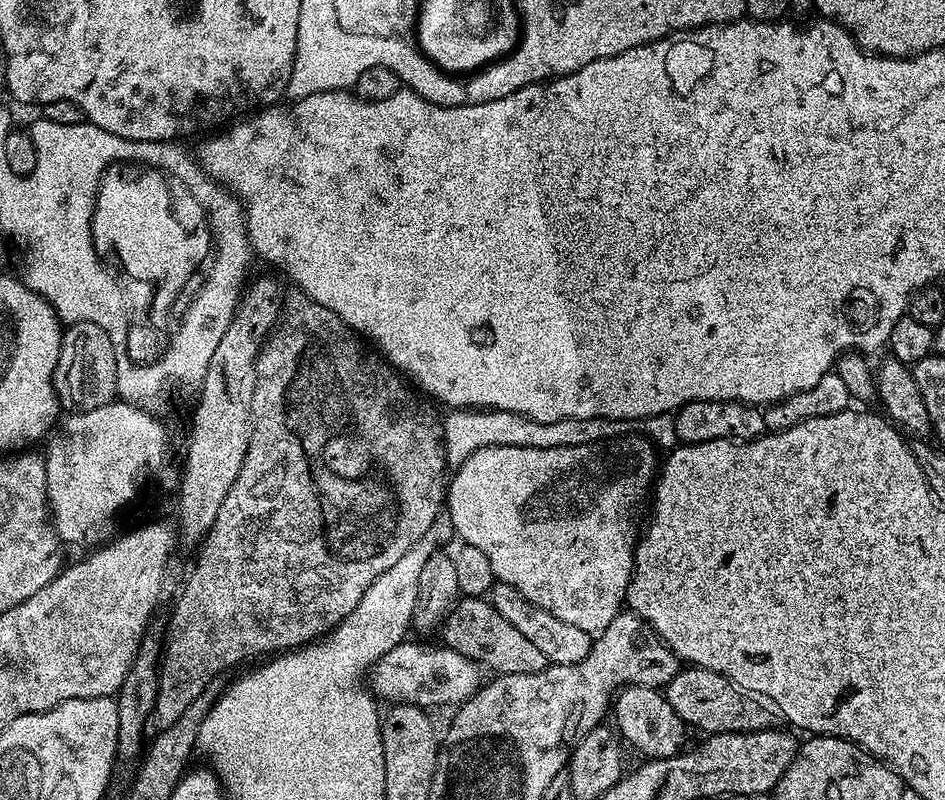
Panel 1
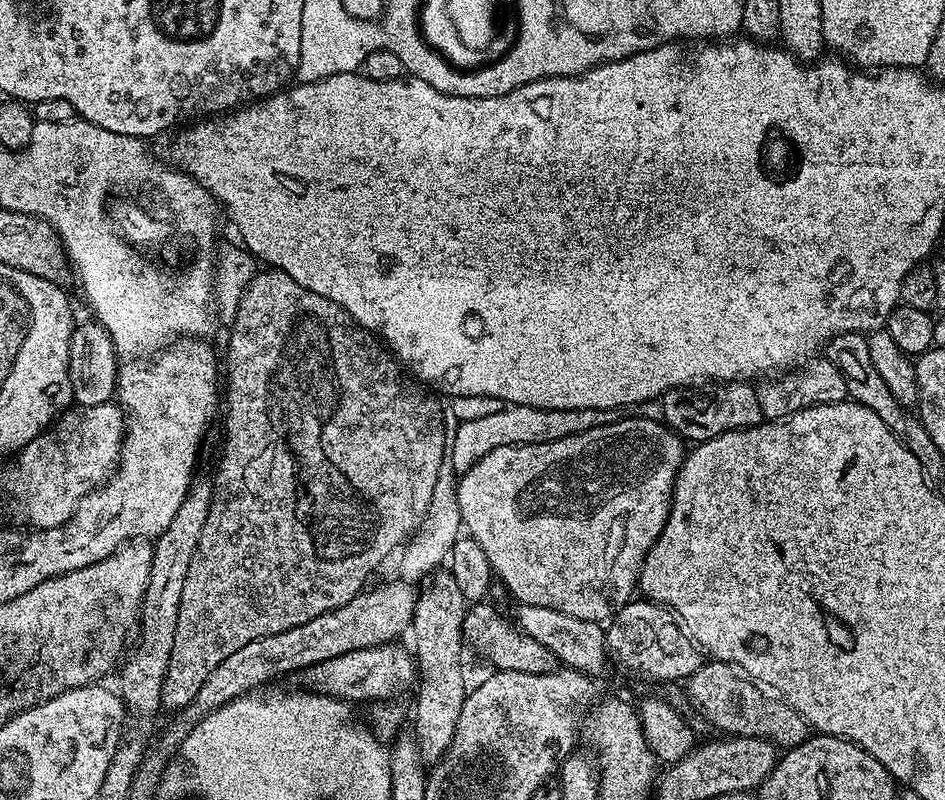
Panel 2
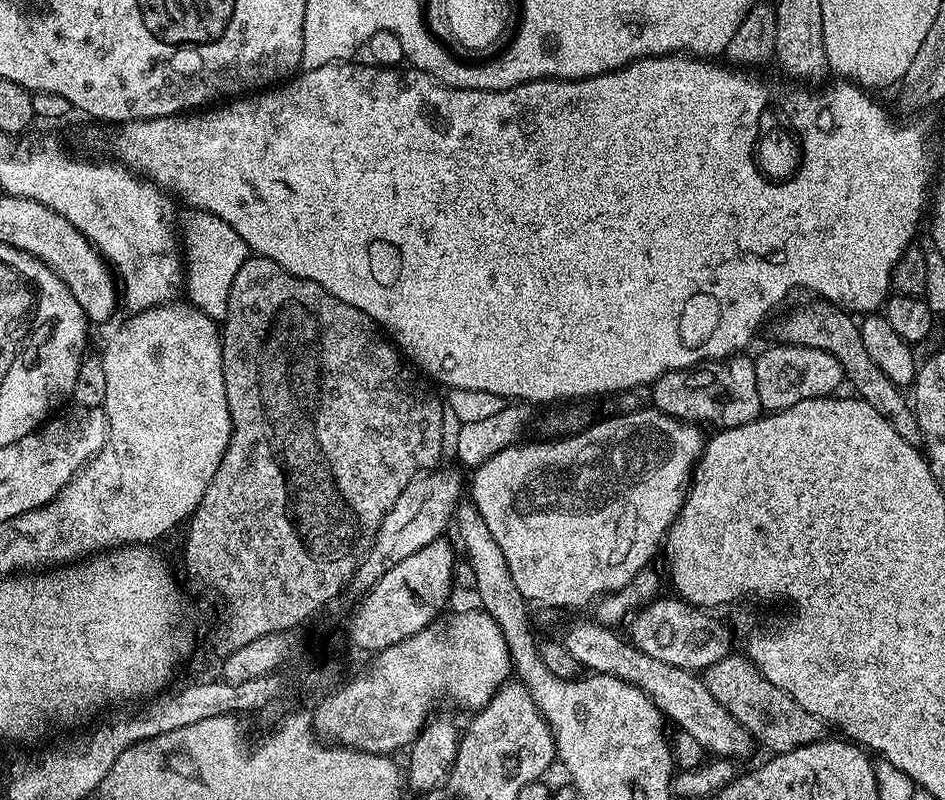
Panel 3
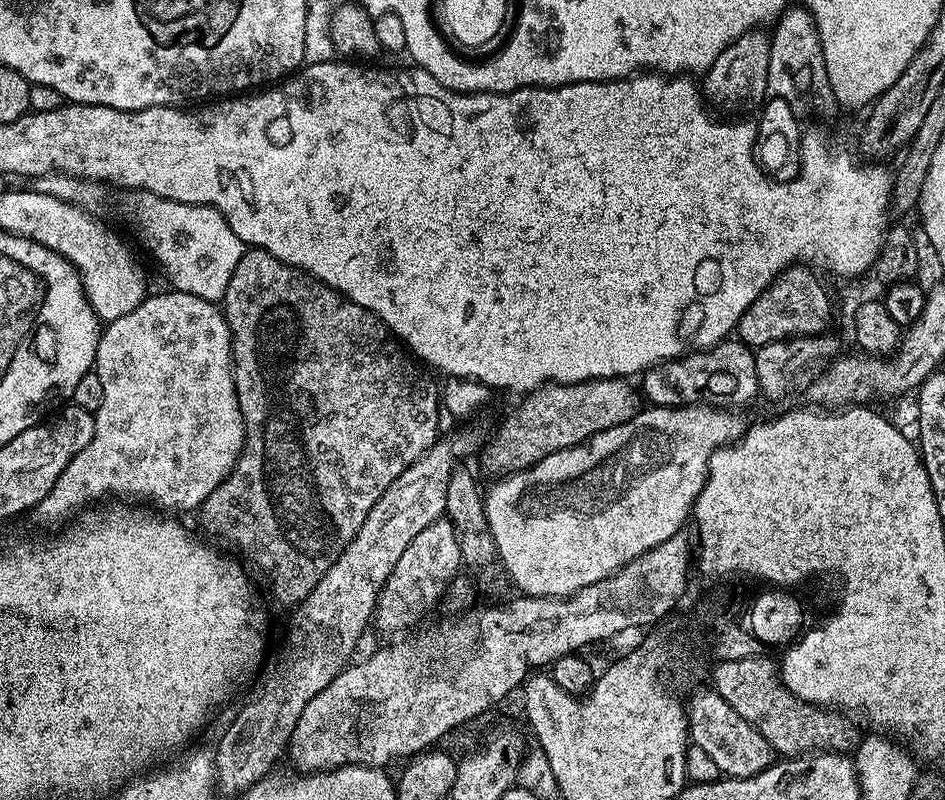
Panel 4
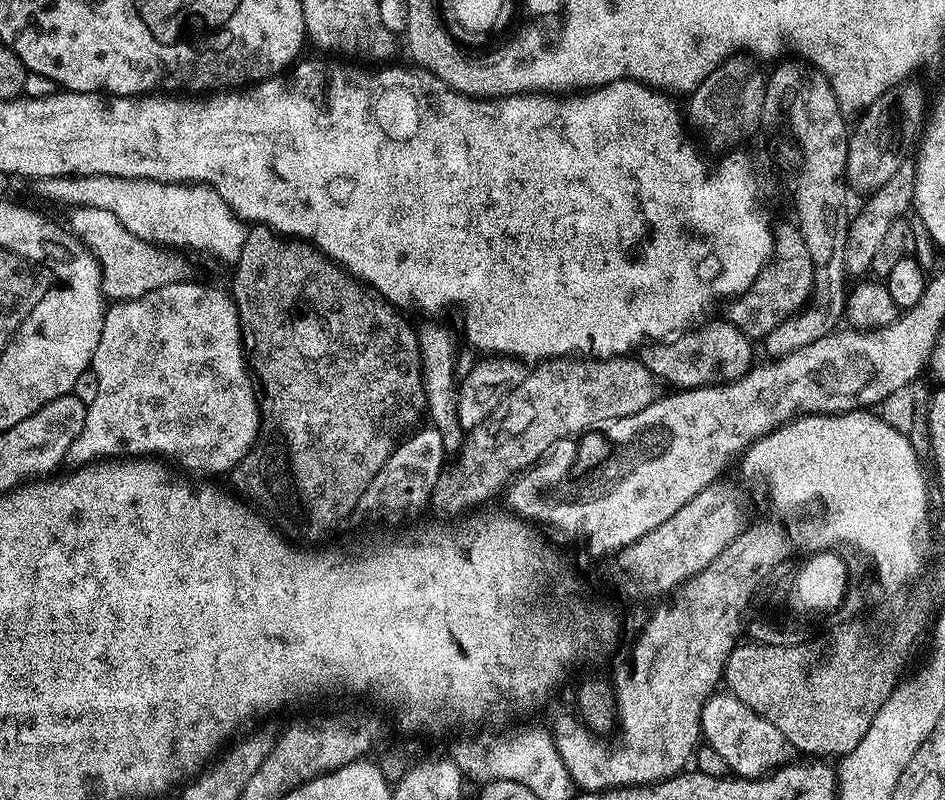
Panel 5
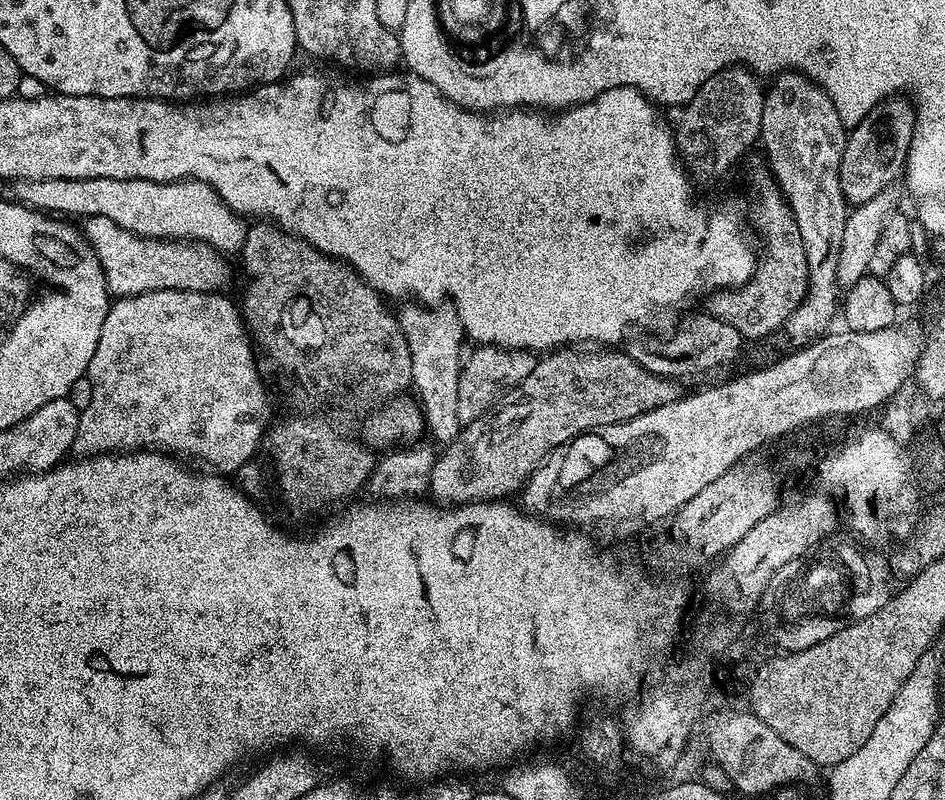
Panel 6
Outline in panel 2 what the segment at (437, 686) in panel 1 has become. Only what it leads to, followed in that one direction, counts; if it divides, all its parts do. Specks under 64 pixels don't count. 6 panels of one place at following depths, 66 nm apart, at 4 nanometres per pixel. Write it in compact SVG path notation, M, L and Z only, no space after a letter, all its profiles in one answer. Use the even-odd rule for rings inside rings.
M399 643L383 644L377 648L363 648L348 652L344 656L335 656L321 664L314 664L310 669L311 687L326 695L343 698L345 701L368 700L377 701L388 698L395 688L408 688L418 676L418 665L413 653L407 647L399 648Z

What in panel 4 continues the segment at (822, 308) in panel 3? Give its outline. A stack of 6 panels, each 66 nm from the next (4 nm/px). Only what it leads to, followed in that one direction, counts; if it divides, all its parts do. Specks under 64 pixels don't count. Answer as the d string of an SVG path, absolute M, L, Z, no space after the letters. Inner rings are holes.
M797 262L776 277L776 281L748 308L738 325L739 339L749 348L758 350L779 340L797 336L820 336L832 320L832 300L820 285L811 267Z

